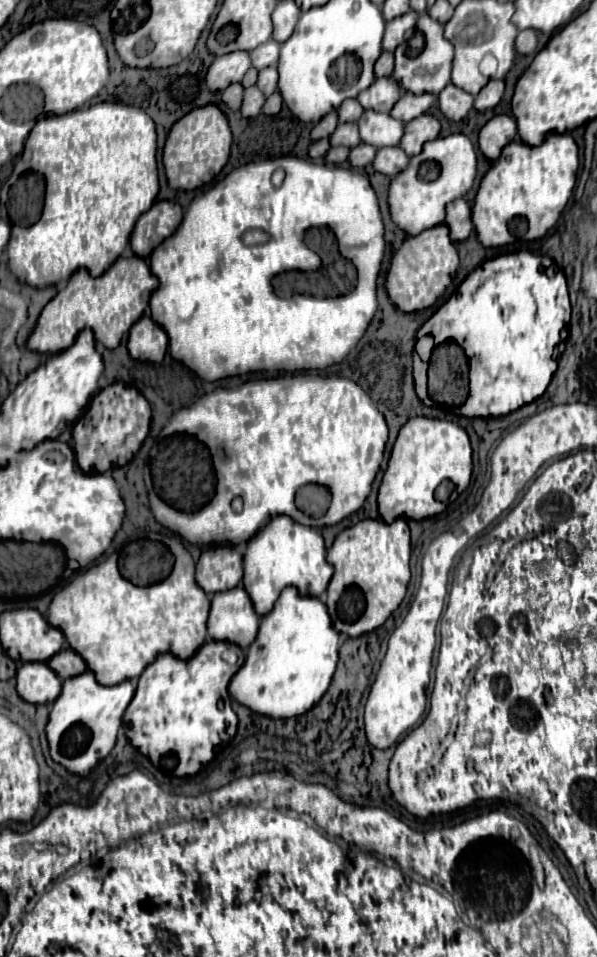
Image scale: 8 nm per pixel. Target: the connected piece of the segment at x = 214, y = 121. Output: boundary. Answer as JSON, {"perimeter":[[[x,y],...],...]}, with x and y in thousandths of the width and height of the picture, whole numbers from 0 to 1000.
{"perimeter":[[[358,109],[325,113],[312,121],[305,121],[281,138],[275,153],[275,178],[281,194],[291,199],[325,199],[332,194],[355,190],[382,169],[385,153],[389,138],[372,115]]]}

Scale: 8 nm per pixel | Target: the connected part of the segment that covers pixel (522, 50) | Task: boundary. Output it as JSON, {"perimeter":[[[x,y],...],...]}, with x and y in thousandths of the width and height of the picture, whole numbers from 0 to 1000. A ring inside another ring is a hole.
{"perimeter":[[[874,31],[864,38],[864,54],[868,56],[891,56],[898,54],[898,33],[894,31]]]}

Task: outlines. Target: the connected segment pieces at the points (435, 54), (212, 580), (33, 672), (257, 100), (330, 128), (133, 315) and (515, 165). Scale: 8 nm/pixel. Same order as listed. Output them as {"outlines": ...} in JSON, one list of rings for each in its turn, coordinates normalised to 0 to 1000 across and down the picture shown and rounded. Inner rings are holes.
{"outlines":[[[[704,15],[697,27],[687,31],[687,38],[690,33],[700,33],[704,29],[714,29],[714,44],[710,44],[710,50],[704,50],[700,56],[687,56],[687,48],[683,48],[683,42],[677,46],[670,46],[663,50],[663,71],[660,71],[660,77],[657,82],[667,84],[667,88],[704,100],[704,98],[737,98],[740,92],[747,92],[747,88],[754,88],[754,73],[757,73],[757,61],[760,61],[760,48],[744,40],[744,27],[720,19],[720,15]]],[[[395,571],[345,573],[328,589],[328,608],[345,621],[395,614],[405,600],[405,577]]],[[[50,692],[30,698],[27,721],[50,736],[87,736],[104,719],[104,711],[77,692]]],[[[422,90],[422,92],[415,92],[412,96],[409,96],[409,109],[405,109],[405,121],[409,123],[425,123],[425,121],[432,121],[436,117],[439,117],[439,111],[442,111],[442,98],[429,92],[429,90]]],[[[563,117],[546,119],[546,121],[523,134],[523,146],[549,144],[549,142],[559,138],[563,132],[566,132],[566,121],[563,121]]],[[[231,268],[198,270],[171,288],[154,290],[144,282],[124,284],[114,297],[74,320],[57,347],[47,353],[47,366],[67,370],[97,370],[121,362],[131,347],[141,343],[154,343],[161,347],[174,347],[174,364],[198,364],[201,355],[214,349],[221,339],[241,328],[251,307],[265,301],[265,290],[251,284],[245,274]]],[[[953,139],[921,140],[898,155],[871,146],[848,150],[834,169],[811,182],[804,196],[797,201],[797,207],[791,211],[791,232],[794,232],[804,255],[811,259],[834,259],[834,257],[868,253],[871,249],[901,251],[915,247],[915,242],[931,234],[931,230],[938,228],[941,219],[946,218],[958,205],[958,199],[965,192],[965,180],[972,173],[968,158],[968,153]]]]}

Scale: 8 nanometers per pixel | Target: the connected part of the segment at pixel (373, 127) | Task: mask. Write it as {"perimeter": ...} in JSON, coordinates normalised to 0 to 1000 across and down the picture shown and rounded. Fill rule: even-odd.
{"perimeter":[[[613,115],[606,119],[606,123],[600,125],[600,134],[603,134],[603,146],[626,155],[667,153],[677,140],[677,130],[670,125],[660,125],[657,121],[626,115]]]}

